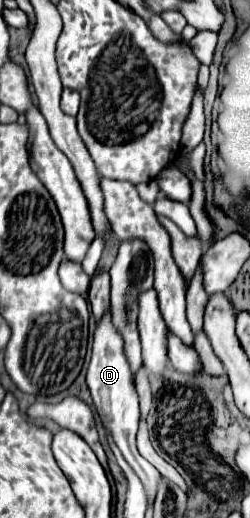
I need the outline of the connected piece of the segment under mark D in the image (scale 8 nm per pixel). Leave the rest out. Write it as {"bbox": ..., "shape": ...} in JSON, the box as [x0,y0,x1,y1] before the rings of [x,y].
{"bbox":[86,307,160,501],"shape":[[[110,307],[106,309],[106,313],[96,323],[94,343],[92,343],[92,359],[90,359],[90,365],[88,365],[86,383],[90,387],[90,393],[92,393],[96,411],[100,413],[102,423],[108,429],[112,429],[114,441],[120,447],[124,459],[132,465],[136,475],[142,479],[142,483],[146,487],[146,493],[148,493],[148,499],[154,501],[154,485],[158,485],[160,473],[144,457],[140,457],[140,453],[136,449],[136,431],[138,431],[138,419],[140,419],[138,393],[136,393],[134,383],[132,383],[130,363],[124,355],[124,339],[122,339],[122,333],[118,331],[118,327],[112,323]]]}

